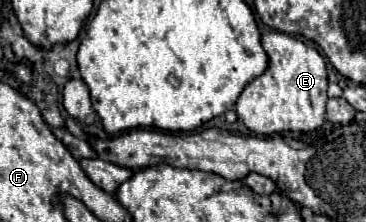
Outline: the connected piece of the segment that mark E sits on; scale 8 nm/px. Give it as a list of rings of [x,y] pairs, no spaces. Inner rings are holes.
[[[275,30],[263,34],[261,44],[269,56],[269,66],[241,92],[235,104],[239,120],[255,134],[317,130],[325,122],[327,102],[327,68],[323,56],[315,46]]]

